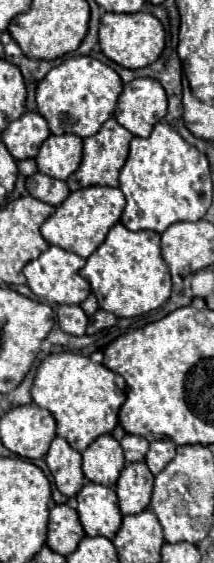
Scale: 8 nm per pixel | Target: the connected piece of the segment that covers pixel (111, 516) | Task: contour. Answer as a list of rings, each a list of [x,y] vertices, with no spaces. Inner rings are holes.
[[[85,482],[81,492],[77,494],[77,512],[87,536],[105,536],[109,540],[115,538],[121,526],[121,512],[117,504],[117,494],[113,488]]]

